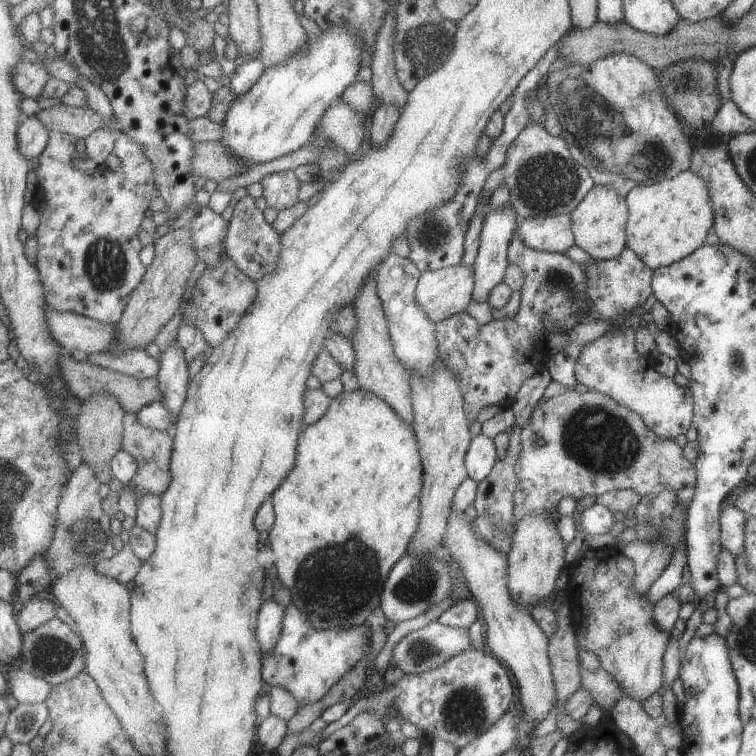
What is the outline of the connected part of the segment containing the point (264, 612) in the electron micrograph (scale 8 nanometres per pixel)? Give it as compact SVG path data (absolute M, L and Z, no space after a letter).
M276 598L265 601L259 616L259 639L263 653L271 651L280 640L285 627L287 606Z

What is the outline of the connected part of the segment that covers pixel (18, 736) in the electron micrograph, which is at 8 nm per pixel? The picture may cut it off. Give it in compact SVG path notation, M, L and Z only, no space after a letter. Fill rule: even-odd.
M46 703L20 704L11 714L7 735L14 744L31 743L50 718L51 708Z

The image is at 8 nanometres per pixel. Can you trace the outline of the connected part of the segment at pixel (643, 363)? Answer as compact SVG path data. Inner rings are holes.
M619 328L582 350L575 364L575 377L590 390L608 395L637 412L659 437L675 440L693 425L693 394L689 387L680 387L673 378L658 374L655 365L655 358L642 356L635 349L635 330Z

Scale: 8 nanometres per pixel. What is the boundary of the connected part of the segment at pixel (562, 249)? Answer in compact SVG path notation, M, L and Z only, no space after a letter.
M569 215L534 217L520 220L517 233L527 247L539 251L565 253L575 244Z

